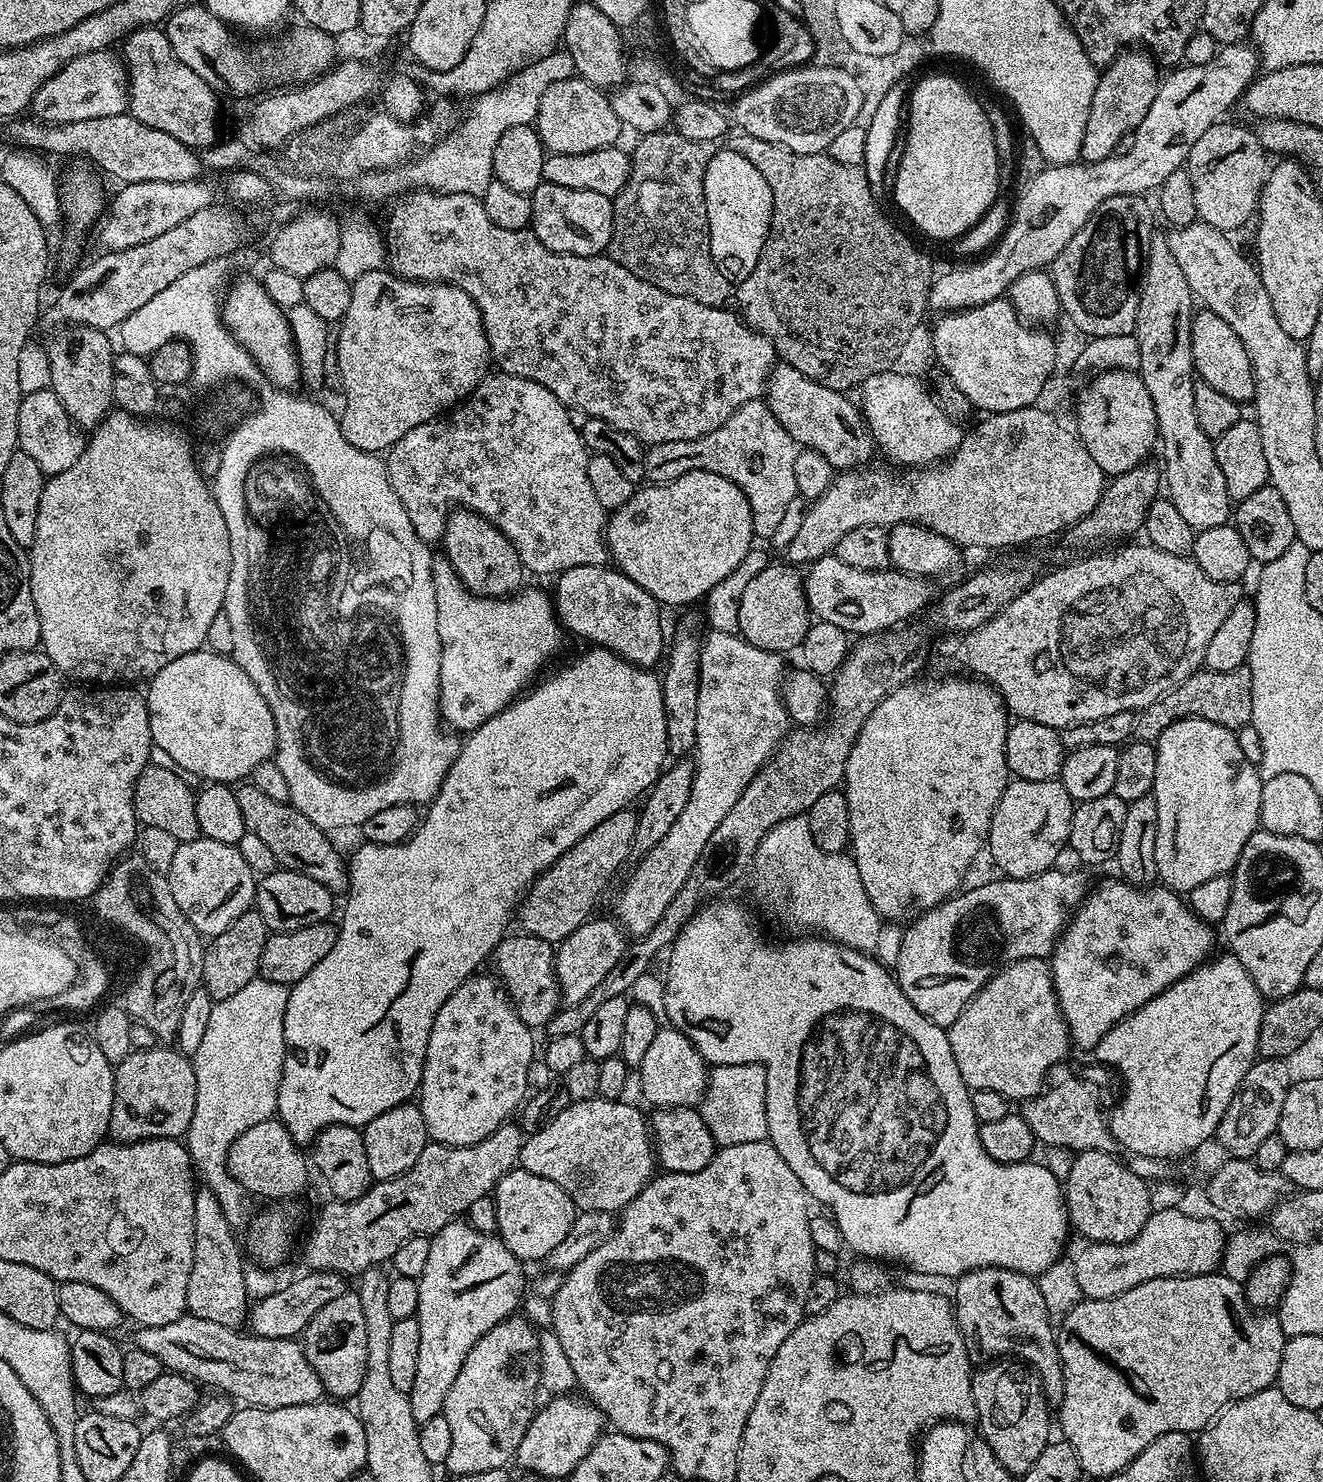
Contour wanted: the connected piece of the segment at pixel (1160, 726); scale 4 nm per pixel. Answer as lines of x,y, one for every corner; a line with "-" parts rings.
1247,666
1229,672
1215,672
1204,668
1190,674
1190,678
1183,680
1178,687
1171,688
1166,694
1150,702
1150,706
1141,708
1136,713
1136,725
1132,735
1137,740
1154,742
1160,737
1162,730
1166,730
1166,726
1179,720
1189,720
1191,716
1233,730
1252,723
1252,679

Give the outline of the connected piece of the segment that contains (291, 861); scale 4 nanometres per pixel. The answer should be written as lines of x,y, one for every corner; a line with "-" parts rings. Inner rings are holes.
244,782
235,789
238,807
242,810
242,822
246,822
246,832
255,834
273,852
277,865
286,872
301,872
314,882
322,882
329,892
343,893
348,887
348,865
345,857
340,857
338,849
325,829
314,826
306,814
293,808
291,803
274,802
258,786

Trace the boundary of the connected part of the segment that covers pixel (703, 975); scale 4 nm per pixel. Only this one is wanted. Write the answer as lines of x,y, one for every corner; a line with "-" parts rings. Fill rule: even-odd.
716,898
699,907
696,913
686,922
676,940
671,944
670,951
666,956
668,957
668,973
664,976
664,1012
668,1015
667,1023
682,1034
686,1034
686,1038
690,1038
690,1042
698,1050
698,1054
702,1054
702,1058
709,1065
760,1064
763,1066
766,1070
768,1140
776,1147
778,1154
782,1154
782,1158
786,1158
786,1166
790,1166
790,1170
794,1170
794,1174
798,1174
798,1182
802,1182
802,1186
808,1191
809,1197
813,1201
821,1200
829,1208
825,1209
830,1213
832,1219
836,1221
845,1245
849,1249
853,1248
858,1254
857,1257
867,1258
869,1261
885,1262
884,1260
893,1260
894,1263
905,1264
906,1267
913,1268
914,1271
921,1272
924,1276
952,1276
951,1278
959,1278
979,1268
1005,1268
1006,1270
1014,1270
1015,1272
1021,1272
1027,1276
1037,1278
1048,1267
1053,1266
1056,1260
1061,1259
1065,1255
1064,1243
1068,1240
1068,1232
1070,1233
1068,1209
1064,1207
1061,1180
1054,1177
1042,1162
999,1164
994,1162
994,1158
990,1158
990,1154
986,1154
986,1150
980,1141
980,1124
974,1114
972,1092
966,1086
966,1082
962,1082
962,1074
958,1074
958,1062
954,1062
954,1050
950,1050
947,1031
941,1025
930,1022
930,1018
926,1018
926,1014
922,1014
914,1007
910,1002
910,998
906,998
906,994
900,988
900,983
896,980
895,975
881,964
875,955
860,952
857,948
847,948
845,944
840,944
836,940
812,938
816,940
788,940
785,944
775,944
772,940
763,940
760,937
760,928
752,921
751,914
742,905
735,904
732,900
724,899
728,898

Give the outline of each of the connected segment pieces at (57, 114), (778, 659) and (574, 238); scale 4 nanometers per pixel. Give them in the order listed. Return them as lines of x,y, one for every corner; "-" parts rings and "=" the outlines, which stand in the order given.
111,51
91,52
74,58
54,78
50,78
40,87
38,94
34,94
30,105
30,112
35,119
47,124
57,125
81,122
90,118
103,118
111,115
122,115
128,112
128,74
119,55
111,56
=
709,631
707,635
700,645
697,742
694,749
694,778
690,802
686,802
686,810
678,814
678,822
670,826
666,838
662,838
662,842
658,842
654,850
639,857
640,865
633,870
632,877
625,882
624,889
616,900
615,919
621,929
632,938
646,935
657,925
670,901
674,899
674,894
678,894
678,890
682,890
682,886
690,878
694,862
698,862
698,854
706,850
706,842
710,842
710,834
718,830
718,822
722,822
722,818
730,814
734,802
742,798
742,790
750,786
758,770
762,770
762,766
776,753
790,731
788,711
782,695
782,681
786,675
785,657
781,653
746,642
739,634
=
541,182
530,193
532,197
531,231
551,252
571,256
599,256
609,251
612,243
613,197
594,194
594,190
570,190

